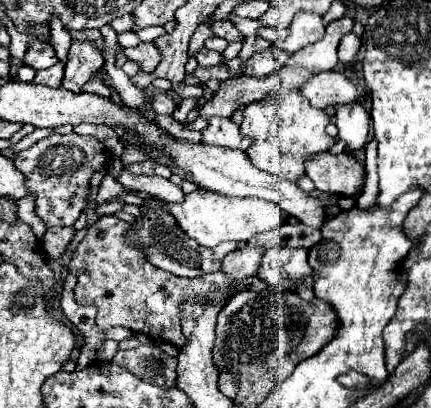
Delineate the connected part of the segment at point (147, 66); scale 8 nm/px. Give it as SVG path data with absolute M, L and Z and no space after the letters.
M139 44L139 46L135 46L135 48L117 48L117 54L119 52L123 52L125 54L125 58L127 60L131 60L131 62L137 62L139 66L141 66L141 70L143 72L147 72L147 74L151 74L155 68L157 68L157 62L159 62L159 54L157 54L157 48L155 48L155 44Z

